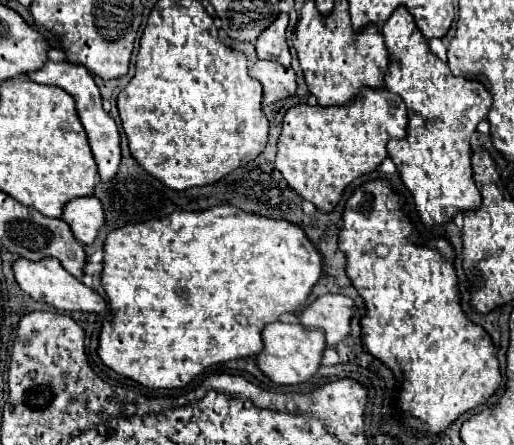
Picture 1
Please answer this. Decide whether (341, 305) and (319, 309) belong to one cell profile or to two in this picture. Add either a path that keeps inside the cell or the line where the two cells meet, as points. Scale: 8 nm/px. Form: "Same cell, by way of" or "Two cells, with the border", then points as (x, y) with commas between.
Same cell, by way of (331, 300)

